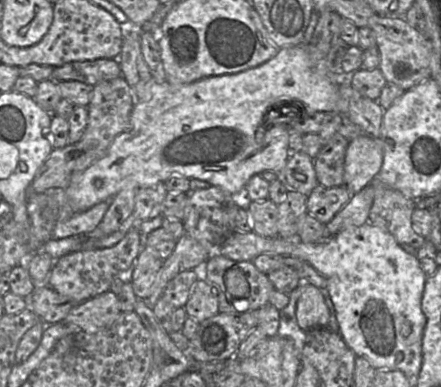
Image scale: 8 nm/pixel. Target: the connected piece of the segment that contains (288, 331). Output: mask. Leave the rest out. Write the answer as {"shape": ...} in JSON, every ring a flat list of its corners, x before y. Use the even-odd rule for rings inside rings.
{"shape":[[301,282,291,293,289,293,288,305,280,310,280,324,277,335,290,339,295,352,301,355,304,348,307,333,300,328,296,318,297,302,305,289,305,283]]}

